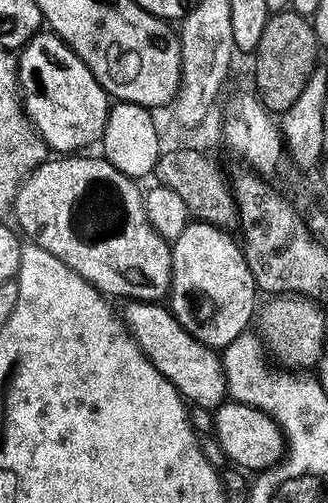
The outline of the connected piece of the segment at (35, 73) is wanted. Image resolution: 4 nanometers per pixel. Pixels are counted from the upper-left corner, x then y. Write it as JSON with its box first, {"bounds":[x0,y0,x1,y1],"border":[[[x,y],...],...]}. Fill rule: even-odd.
{"bounds":[18,32,113,156],"border":[[[53,32],[36,34],[18,59],[25,113],[48,147],[59,156],[75,156],[90,151],[90,146],[98,147],[107,130],[113,102],[91,69]]]}

